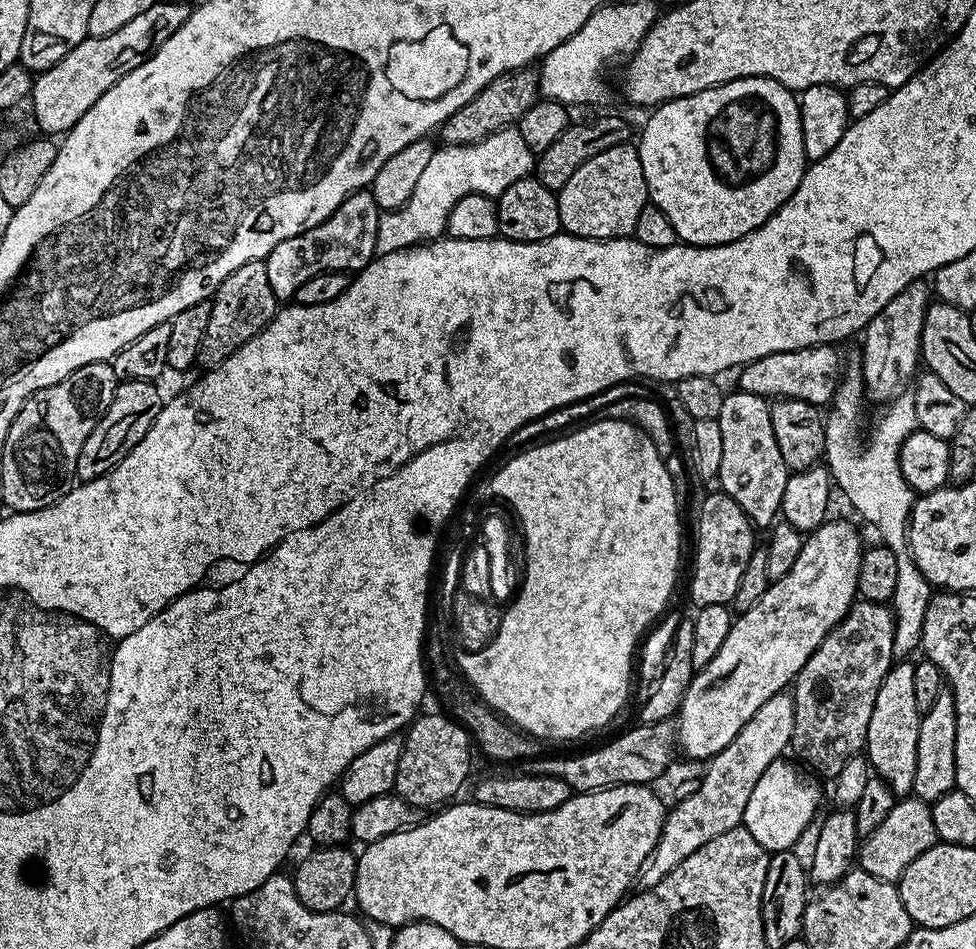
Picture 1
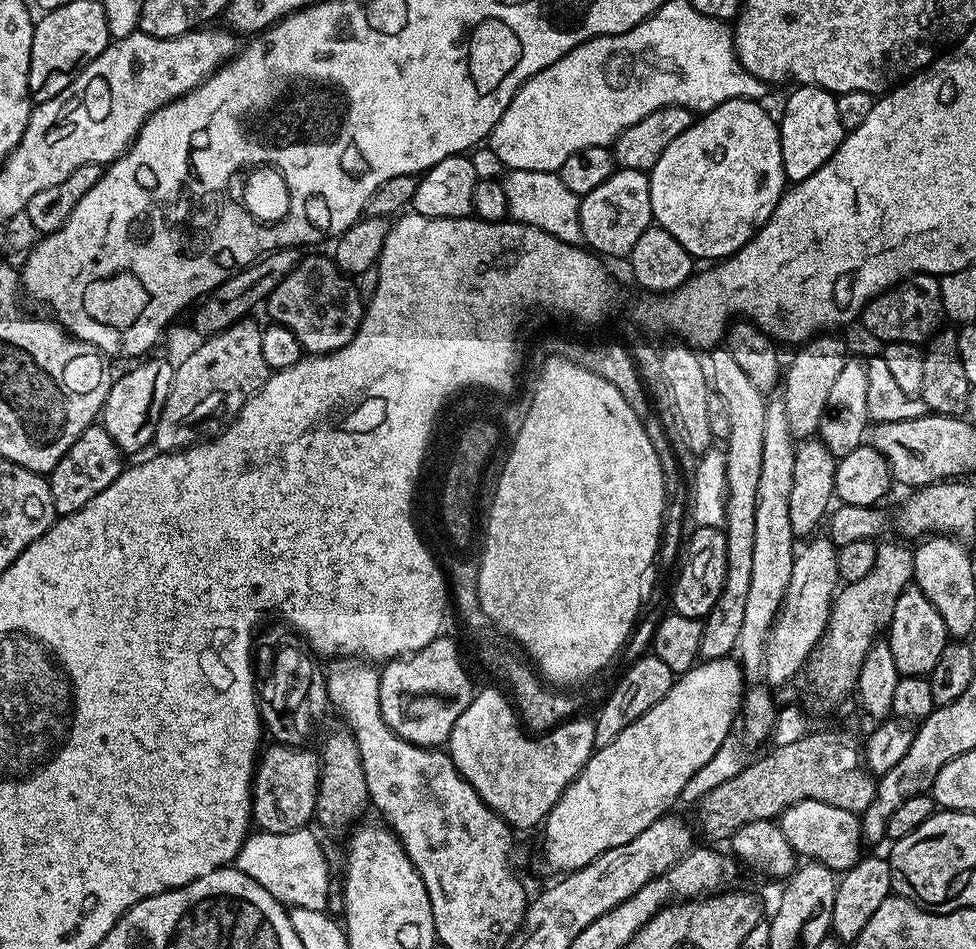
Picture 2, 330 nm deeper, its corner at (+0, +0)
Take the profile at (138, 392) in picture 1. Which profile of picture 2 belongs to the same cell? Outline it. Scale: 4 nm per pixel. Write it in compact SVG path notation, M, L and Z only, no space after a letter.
M102 426L87 428L78 438L78 442L74 442L74 446L70 446L66 454L62 454L58 466L54 466L54 470L50 473L48 485L54 498L57 517L69 516L82 510L86 502L102 494L102 490L106 490L110 482L120 477L122 471L120 459L122 453L119 446L114 442L114 438L110 438L110 434L106 434Z

